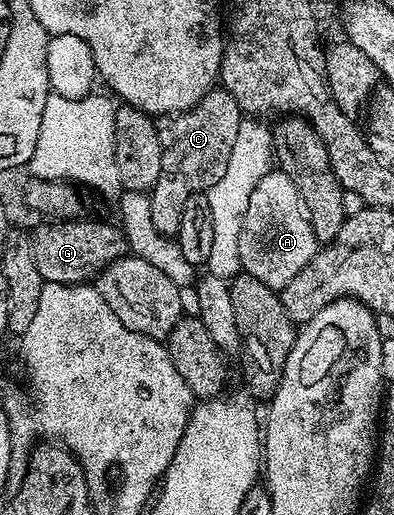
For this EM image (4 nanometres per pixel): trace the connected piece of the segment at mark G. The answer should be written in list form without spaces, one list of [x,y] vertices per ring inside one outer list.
[[[58,219],[53,223],[42,223],[38,230],[33,230],[30,233],[30,242],[32,243],[32,255],[36,259],[36,271],[40,271],[43,282],[51,281],[52,283],[64,283],[65,285],[84,285],[90,282],[93,282],[97,278],[99,273],[108,268],[109,265],[117,259],[117,257],[123,256],[127,252],[126,237],[122,233],[121,228],[117,224],[109,225],[106,221],[82,221],[83,219]]]

